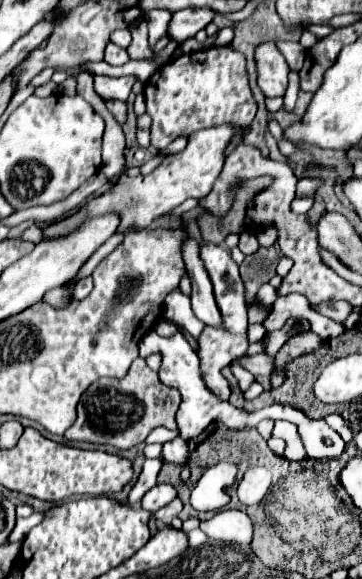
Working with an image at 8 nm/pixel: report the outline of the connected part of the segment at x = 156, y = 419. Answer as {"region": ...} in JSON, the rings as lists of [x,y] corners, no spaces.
{"region":[[[138,357],[126,377],[98,379],[84,391],[78,403],[78,419],[64,433],[64,437],[74,441],[106,443],[118,449],[130,449],[138,443],[144,443],[150,431],[160,425],[164,425],[166,429],[176,429],[176,411],[180,401],[180,391],[164,385],[158,375],[146,365],[146,361]]]}

